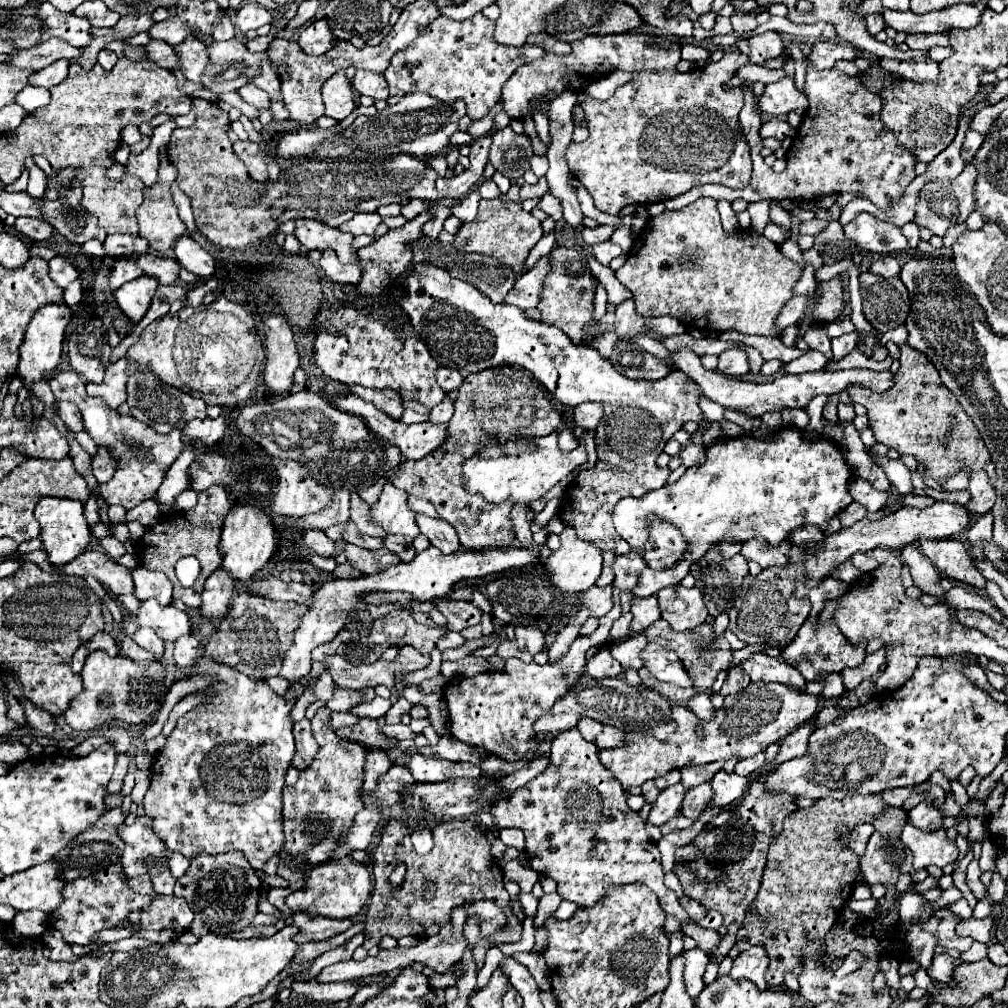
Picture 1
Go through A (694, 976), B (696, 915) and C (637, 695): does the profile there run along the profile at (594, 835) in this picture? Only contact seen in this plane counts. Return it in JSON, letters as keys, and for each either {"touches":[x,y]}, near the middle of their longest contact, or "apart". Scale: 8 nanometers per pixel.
{"A":{"touches":[702,949]},"B":{"touches":[687,913]},"C":{"touches":[564,730]}}

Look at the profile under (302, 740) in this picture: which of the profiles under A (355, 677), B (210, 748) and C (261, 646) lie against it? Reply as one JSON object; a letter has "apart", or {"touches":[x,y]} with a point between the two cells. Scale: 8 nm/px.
{"A":"apart","B":{"touches":[293,742]},"C":"apart"}

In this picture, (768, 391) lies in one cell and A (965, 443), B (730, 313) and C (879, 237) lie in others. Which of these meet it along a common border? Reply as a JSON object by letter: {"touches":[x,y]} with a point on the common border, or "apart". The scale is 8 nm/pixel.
{"A":{"touches":[872,388]},"B":"apart","C":"apart"}

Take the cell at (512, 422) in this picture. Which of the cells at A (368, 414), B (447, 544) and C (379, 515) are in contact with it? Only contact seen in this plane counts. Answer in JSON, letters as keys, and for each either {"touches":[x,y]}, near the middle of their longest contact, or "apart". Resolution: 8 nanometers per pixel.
{"A":{"touches":[429,451]},"B":{"touches":[454,529]},"C":{"touches":[396,486]}}

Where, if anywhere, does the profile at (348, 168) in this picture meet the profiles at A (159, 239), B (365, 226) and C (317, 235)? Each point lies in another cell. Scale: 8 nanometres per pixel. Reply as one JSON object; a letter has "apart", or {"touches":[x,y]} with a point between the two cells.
{"A":{"touches":[173,165]},"B":{"touches":[356,213]},"C":{"touches":[318,221]}}

